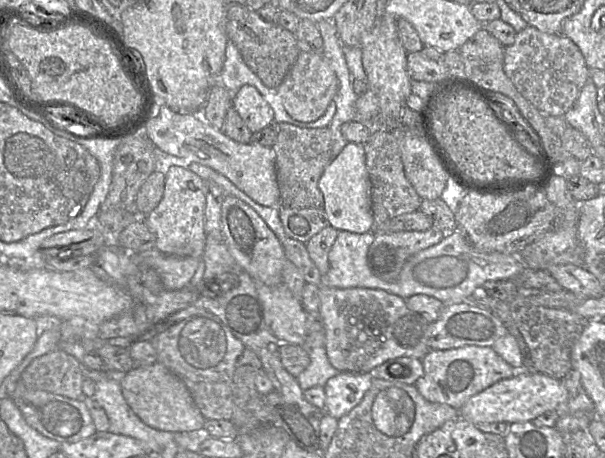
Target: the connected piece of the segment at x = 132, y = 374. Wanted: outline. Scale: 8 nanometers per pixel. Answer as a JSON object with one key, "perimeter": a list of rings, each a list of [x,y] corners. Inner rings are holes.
{"perimeter":[[[156,362],[148,366],[135,366],[124,374],[119,383],[127,404],[146,425],[169,432],[188,432],[204,427],[206,420],[189,390],[162,364]]]}

